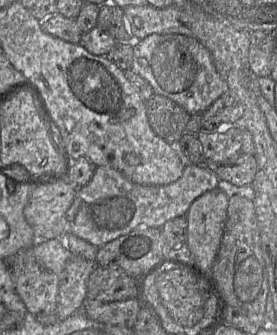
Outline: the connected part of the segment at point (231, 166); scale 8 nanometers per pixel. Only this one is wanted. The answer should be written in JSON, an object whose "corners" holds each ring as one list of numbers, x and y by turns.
{"corners":[[240,154,237,158,232,158,223,164,204,160,193,164,206,166,216,174,219,180,228,181,235,186,251,185,257,171,253,154]]}

